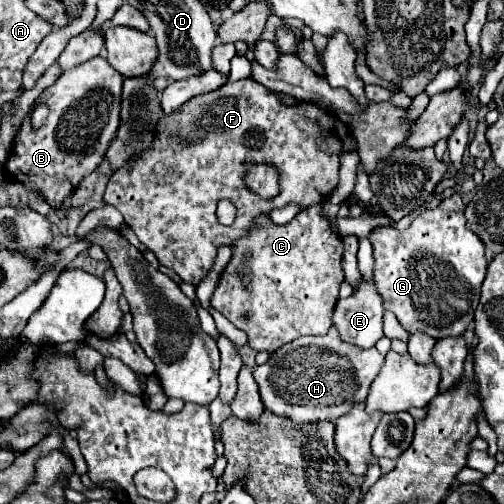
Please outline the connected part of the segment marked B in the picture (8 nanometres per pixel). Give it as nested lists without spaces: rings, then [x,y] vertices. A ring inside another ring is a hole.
[[[102,56],[90,58],[90,62],[84,62],[82,66],[74,66],[74,70],[64,72],[50,88],[46,88],[40,94],[40,98],[50,106],[46,124],[40,130],[32,130],[30,122],[24,118],[22,128],[16,134],[14,156],[10,156],[10,160],[4,166],[8,170],[8,176],[12,180],[24,182],[30,190],[38,190],[52,208],[60,208],[62,200],[74,194],[82,178],[102,162],[104,152],[118,130],[120,92],[122,92],[122,74],[118,74]]]

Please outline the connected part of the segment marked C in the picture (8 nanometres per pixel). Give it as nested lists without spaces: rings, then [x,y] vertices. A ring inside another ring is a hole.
[[[310,206],[298,212],[294,220],[284,226],[274,224],[268,216],[258,218],[248,236],[232,244],[232,250],[234,256],[222,272],[218,288],[212,296],[212,306],[220,314],[224,314],[236,328],[248,334],[248,344],[254,350],[266,350],[272,354],[298,336],[322,336],[328,332],[328,328],[332,326],[330,318],[338,302],[338,288],[344,280],[344,272],[340,268],[342,240],[330,230],[328,220],[322,216],[322,206]]]

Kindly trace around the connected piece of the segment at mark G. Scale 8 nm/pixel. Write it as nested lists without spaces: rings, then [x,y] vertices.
[[[462,196],[444,198],[434,210],[418,216],[406,230],[392,226],[374,228],[370,242],[376,258],[374,284],[384,300],[384,308],[394,312],[410,334],[424,332],[434,340],[462,336],[474,320],[488,266],[482,240],[466,226]]]

